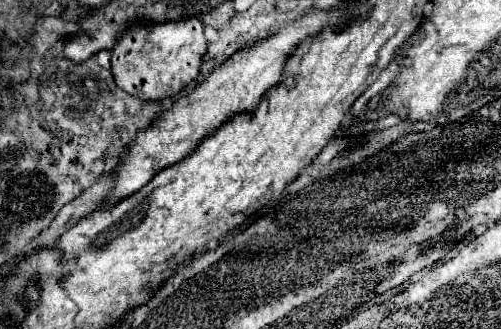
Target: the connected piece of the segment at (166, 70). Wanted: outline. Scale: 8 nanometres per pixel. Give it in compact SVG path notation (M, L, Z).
M197 17L157 25L133 25L133 29L113 47L111 73L117 87L145 101L161 101L183 91L183 87L197 79L203 55L207 53L203 29L205 25Z

